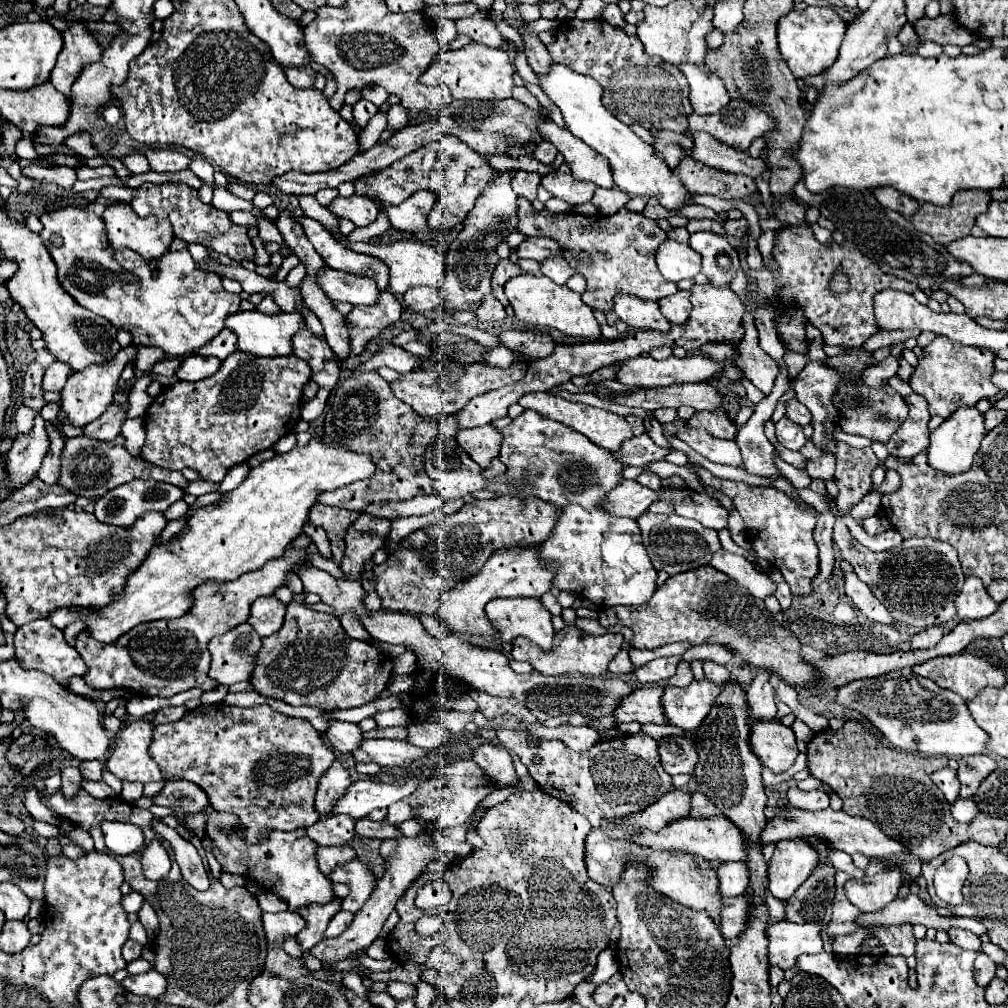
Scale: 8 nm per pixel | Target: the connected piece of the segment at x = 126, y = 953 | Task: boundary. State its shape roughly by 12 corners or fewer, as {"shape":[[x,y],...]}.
{"shape":[[134,940],[122,946],[126,962],[140,958],[142,946]]}

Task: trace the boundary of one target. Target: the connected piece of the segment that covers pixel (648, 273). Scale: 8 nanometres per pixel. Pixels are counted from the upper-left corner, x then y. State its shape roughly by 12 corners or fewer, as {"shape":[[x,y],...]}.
{"shape":[[516,200],[516,230],[560,244],[582,300],[674,294],[656,268],[666,238],[626,208],[614,216],[534,210]]}

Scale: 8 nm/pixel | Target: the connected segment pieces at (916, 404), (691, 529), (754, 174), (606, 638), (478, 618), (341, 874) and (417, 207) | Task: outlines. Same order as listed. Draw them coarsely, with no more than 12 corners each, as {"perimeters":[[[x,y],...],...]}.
{"perimeters":[[[910,394],[910,414],[890,436],[894,456],[914,458],[928,450],[930,412]],[[676,514],[636,520],[656,570],[710,564],[718,532]],[[696,132],[692,158],[716,170],[758,178],[762,158],[752,158],[706,132]],[[576,626],[548,652],[514,638],[510,656],[546,676],[602,676],[622,634],[592,636]],[[536,548],[498,550],[442,594],[452,634],[502,646],[484,618],[494,598],[542,596],[552,572]],[[360,860],[334,868],[332,882],[350,886],[342,910],[356,912],[376,888],[374,874]],[[412,194],[386,210],[398,230],[424,234],[432,194]]]}

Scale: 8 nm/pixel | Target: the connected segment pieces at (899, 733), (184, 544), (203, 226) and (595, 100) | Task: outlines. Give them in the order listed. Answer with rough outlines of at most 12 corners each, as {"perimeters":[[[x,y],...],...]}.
{"perimeters":[[[910,668],[836,702],[902,752],[990,754],[966,702]],[[314,436],[252,468],[84,616],[108,644],[282,556],[368,454]],[[182,182],[104,186],[98,196],[166,218],[174,236],[236,262],[252,242]],[[554,64],[540,78],[568,130],[630,196],[680,212],[686,192],[630,126],[598,122],[602,86]]]}

